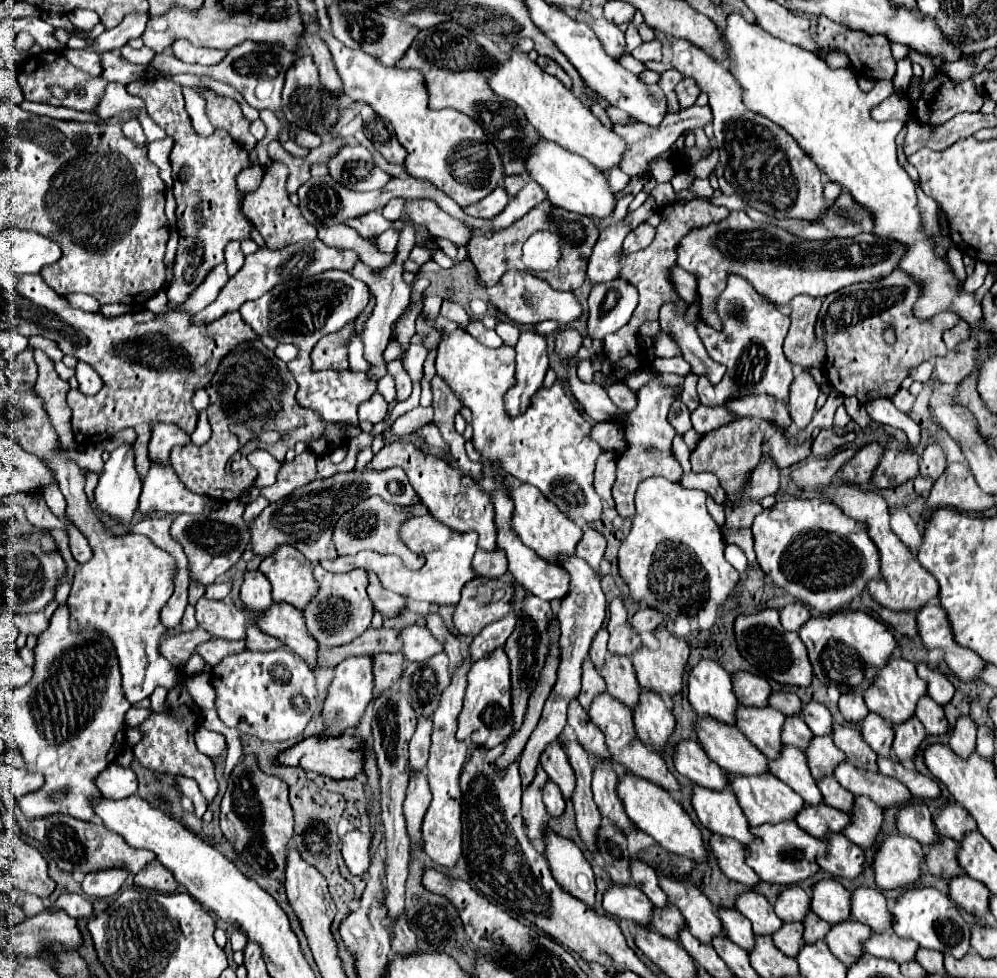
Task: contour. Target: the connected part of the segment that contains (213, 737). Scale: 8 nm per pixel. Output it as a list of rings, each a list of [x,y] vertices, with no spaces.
[[[199,726],[199,730],[195,732],[195,744],[197,744],[197,750],[207,754],[213,762],[217,762],[217,758],[223,756],[225,750],[227,750],[225,736],[217,734],[217,732],[211,732],[203,726]]]

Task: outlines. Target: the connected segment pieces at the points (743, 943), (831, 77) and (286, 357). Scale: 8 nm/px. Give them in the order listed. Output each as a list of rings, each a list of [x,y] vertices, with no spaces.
[[[715,908],[717,916],[723,920],[725,930],[729,934],[729,938],[741,946],[743,950],[751,952],[755,948],[755,934],[751,930],[751,922],[739,914],[739,910],[725,910],[725,908]]]
[[[741,14],[727,16],[727,26],[723,28],[721,38],[727,48],[725,60],[729,62],[729,72],[733,74],[733,78],[737,80],[737,84],[743,90],[743,104],[749,110],[753,110],[753,112],[769,118],[771,122],[779,124],[781,128],[785,128],[797,140],[797,144],[815,160],[819,170],[829,180],[845,186],[859,204],[871,208],[871,214],[875,218],[873,234],[895,238],[895,240],[907,244],[907,254],[903,256],[899,266],[923,284],[921,298],[915,304],[915,316],[929,318],[929,316],[949,308],[971,324],[971,332],[979,332],[977,322],[981,320],[981,304],[975,302],[973,294],[957,292],[957,280],[951,272],[951,266],[947,266],[943,258],[935,258],[933,242],[921,232],[921,218],[919,218],[919,210],[915,206],[917,204],[915,184],[897,160],[895,138],[901,132],[903,122],[885,122],[883,124],[883,122],[877,122],[871,118],[871,110],[895,92],[893,84],[891,82],[875,82],[875,88],[871,92],[863,92],[863,90],[859,90],[857,76],[853,74],[851,68],[829,68],[823,58],[815,56],[813,52],[803,50],[801,46],[793,46],[789,42],[773,38],[771,34],[761,30],[757,24],[747,22]]]
[[[279,344],[279,346],[275,348],[275,354],[277,354],[283,362],[291,362],[291,360],[297,358],[299,348],[297,348],[295,344]]]

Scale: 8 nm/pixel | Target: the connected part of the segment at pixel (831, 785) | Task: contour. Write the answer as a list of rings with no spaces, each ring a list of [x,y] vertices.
[[[825,778],[823,782],[819,782],[819,790],[823,794],[823,802],[827,806],[833,806],[849,816],[853,816],[853,804],[855,804],[855,796],[845,790],[835,778]]]

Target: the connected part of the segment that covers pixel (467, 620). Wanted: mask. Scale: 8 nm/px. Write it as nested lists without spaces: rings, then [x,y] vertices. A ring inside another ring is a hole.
[[[473,578],[463,586],[461,600],[453,612],[453,624],[461,636],[475,636],[487,624],[501,620],[511,612],[511,582]],[[503,590],[499,600],[493,600],[493,592]]]

